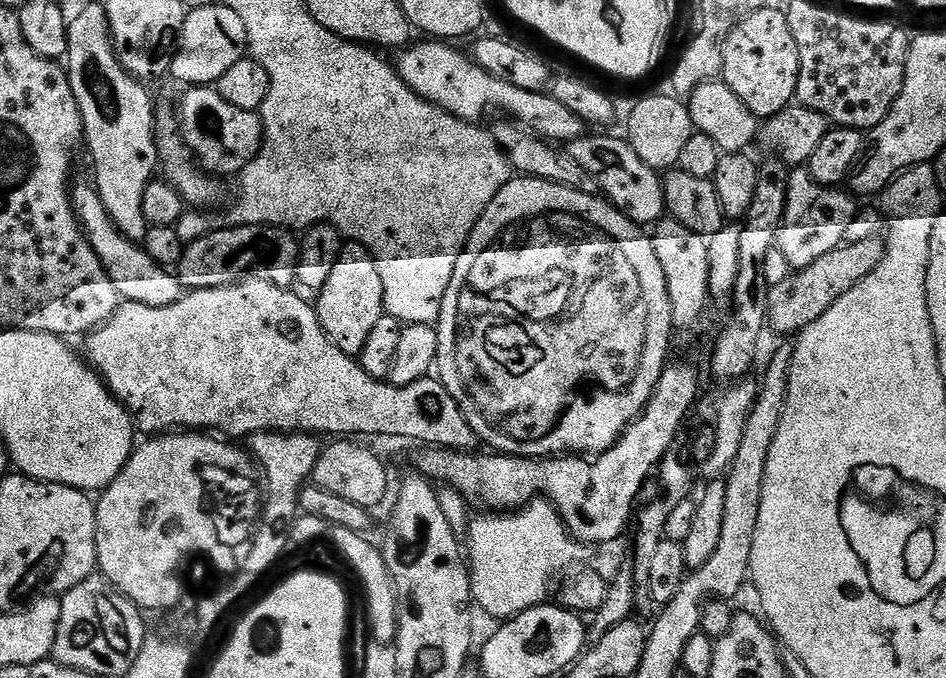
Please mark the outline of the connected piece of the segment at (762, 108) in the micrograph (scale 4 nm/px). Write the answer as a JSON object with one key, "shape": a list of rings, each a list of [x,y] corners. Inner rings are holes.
{"shape":[[[771,6],[760,8],[745,20],[739,20],[730,30],[722,50],[723,83],[758,118],[776,116],[796,99],[798,86],[798,46],[788,25],[787,15]]]}

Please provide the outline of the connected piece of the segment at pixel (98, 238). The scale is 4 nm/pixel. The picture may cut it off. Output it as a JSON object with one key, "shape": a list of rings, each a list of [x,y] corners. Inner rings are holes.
{"shape":[[[95,183],[80,184],[71,189],[72,206],[76,209],[76,217],[80,219],[80,226],[88,235],[90,246],[94,254],[102,262],[110,282],[118,290],[121,301],[129,304],[145,304],[146,306],[170,306],[178,302],[182,295],[180,277],[165,270],[161,264],[154,262],[150,254],[139,243],[126,238],[114,226],[114,222],[106,214],[106,206],[98,198]]]}

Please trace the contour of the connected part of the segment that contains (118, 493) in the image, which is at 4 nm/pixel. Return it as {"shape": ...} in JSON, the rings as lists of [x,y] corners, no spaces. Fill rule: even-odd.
{"shape":[[[176,430],[171,434],[156,434],[148,440],[144,445],[141,443],[139,447],[133,451],[132,457],[126,462],[126,466],[118,474],[118,478],[114,478],[114,482],[110,482],[110,486],[99,493],[96,505],[96,563],[99,571],[104,579],[109,580],[116,589],[127,596],[137,608],[152,612],[163,613],[172,601],[176,600],[179,591],[179,581],[176,580],[176,571],[178,571],[180,560],[183,555],[191,551],[203,551],[211,554],[216,562],[229,563],[231,556],[230,546],[232,544],[240,544],[244,540],[243,534],[247,532],[248,521],[252,520],[252,516],[260,519],[262,515],[262,476],[258,471],[258,465],[247,451],[244,452],[240,448],[235,448],[232,444],[219,444],[215,440],[217,437],[212,434],[201,434],[196,430]]]}

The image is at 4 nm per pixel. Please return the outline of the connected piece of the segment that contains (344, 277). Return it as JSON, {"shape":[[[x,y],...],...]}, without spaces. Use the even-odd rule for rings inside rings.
{"shape":[[[345,243],[340,249],[338,262],[334,262],[334,270],[330,278],[318,290],[320,296],[314,300],[318,314],[318,322],[322,330],[342,350],[342,354],[353,358],[359,357],[362,346],[366,346],[366,338],[370,338],[370,330],[378,323],[378,318],[385,316],[384,287],[382,277],[378,275],[378,266],[372,256],[360,244]]]}

